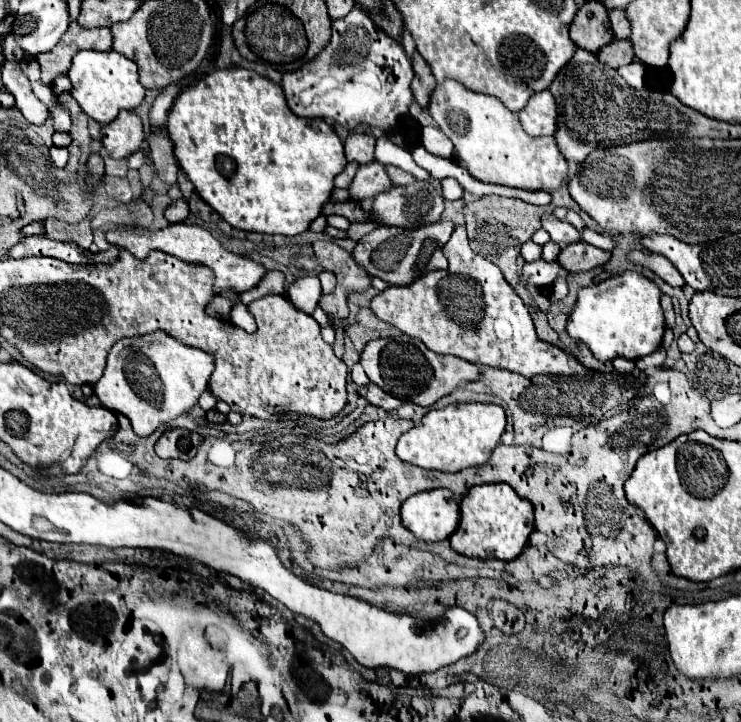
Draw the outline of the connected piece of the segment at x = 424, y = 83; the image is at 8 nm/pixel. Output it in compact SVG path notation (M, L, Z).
M416 51L412 55L412 67L414 67L414 81L412 81L412 91L414 91L414 99L420 103L420 107L428 107L428 95L432 91L432 87L436 85L436 79L430 71L430 65L422 59L422 55Z

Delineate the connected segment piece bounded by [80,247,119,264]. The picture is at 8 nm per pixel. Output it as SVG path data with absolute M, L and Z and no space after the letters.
M112 247L106 251L100 251L96 254L91 253L90 251L86 249L80 248L80 251L84 253L85 255L88 255L89 257L92 257L96 261L96 263L104 263L104 264L110 264L117 260L119 255L119 250L117 247Z

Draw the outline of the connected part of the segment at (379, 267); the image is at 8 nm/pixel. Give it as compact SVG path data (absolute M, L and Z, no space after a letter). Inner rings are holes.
M440 219L436 223L428 223L416 229L400 229L400 227L386 227L378 225L372 233L362 237L352 251L354 259L368 269L374 277L384 279L390 285L396 287L406 287L414 283L416 277L424 275L424 271L438 271L438 269L448 269L448 261L442 255L442 247L448 243L450 235L454 231L454 223Z

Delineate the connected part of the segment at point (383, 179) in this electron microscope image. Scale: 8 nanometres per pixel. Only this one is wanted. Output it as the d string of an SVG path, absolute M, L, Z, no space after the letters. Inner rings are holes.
M374 161L374 163L360 165L360 169L350 185L350 193L352 193L352 199L362 201L366 197L376 197L376 195L388 191L390 187L392 187L392 181L388 179L386 167L378 161Z

